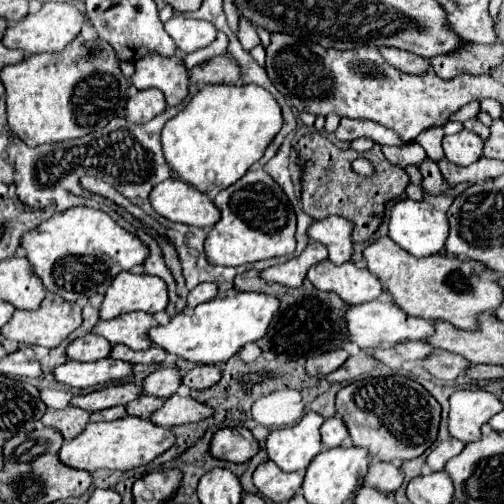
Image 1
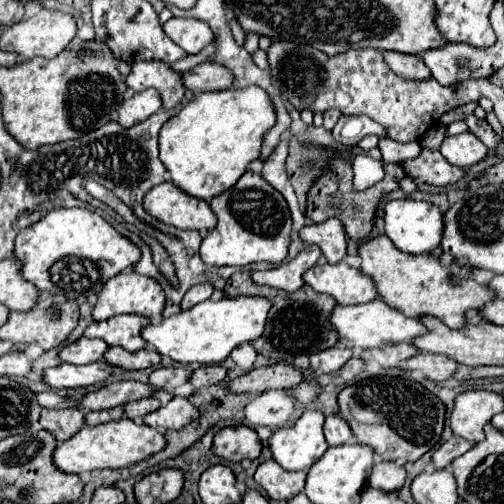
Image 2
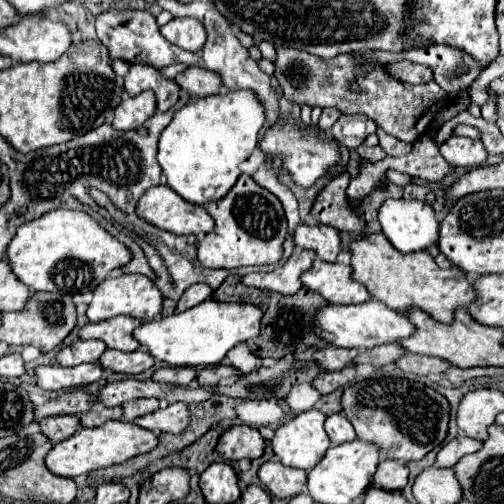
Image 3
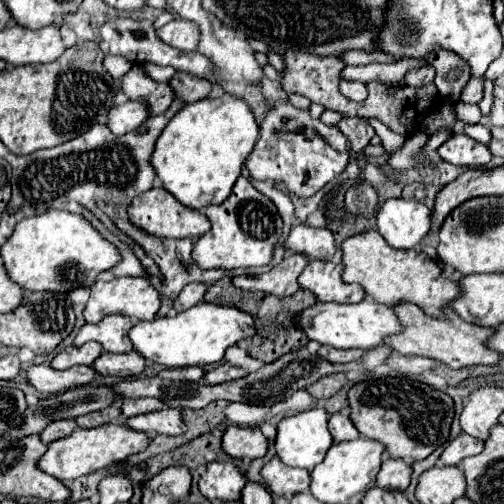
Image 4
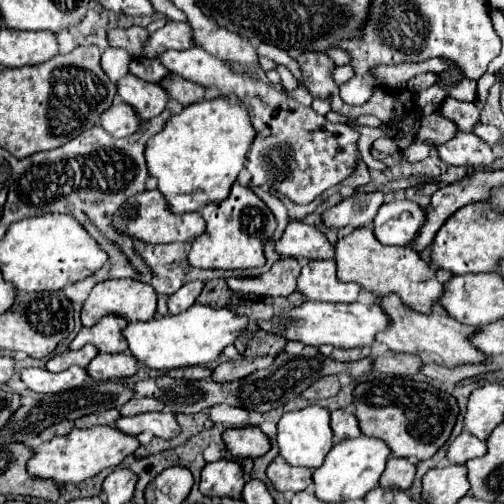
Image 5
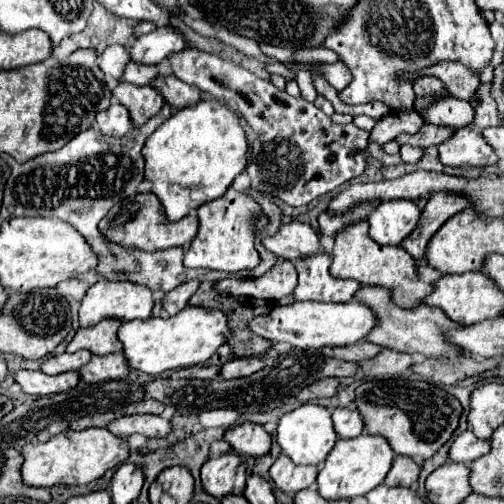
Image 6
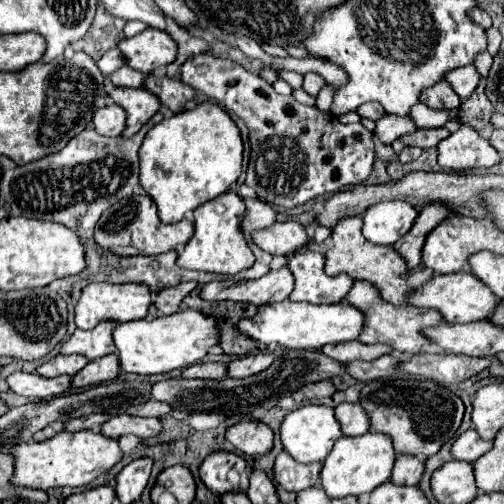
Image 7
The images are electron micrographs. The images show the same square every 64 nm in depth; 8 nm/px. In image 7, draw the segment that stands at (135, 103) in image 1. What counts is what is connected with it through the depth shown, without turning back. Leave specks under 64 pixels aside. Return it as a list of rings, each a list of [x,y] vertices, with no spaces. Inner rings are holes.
[[[108,104],[100,110],[94,112],[94,118],[92,118],[92,128],[102,134],[102,136],[120,136],[122,130],[126,126],[126,114],[120,106],[116,104]]]

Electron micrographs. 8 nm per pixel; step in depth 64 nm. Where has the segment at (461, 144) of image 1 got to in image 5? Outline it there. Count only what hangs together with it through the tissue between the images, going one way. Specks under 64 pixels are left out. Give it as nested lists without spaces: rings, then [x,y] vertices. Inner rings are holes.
[[[456,132],[452,140],[438,146],[438,154],[446,164],[466,168],[490,166],[496,160],[492,148],[474,132]]]

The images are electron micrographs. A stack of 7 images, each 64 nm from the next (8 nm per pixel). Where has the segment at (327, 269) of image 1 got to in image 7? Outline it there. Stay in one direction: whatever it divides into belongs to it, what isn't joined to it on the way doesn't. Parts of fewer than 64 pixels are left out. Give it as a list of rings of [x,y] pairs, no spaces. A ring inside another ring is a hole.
[[[304,250],[294,254],[288,262],[290,272],[294,274],[294,290],[290,294],[292,302],[310,302],[310,304],[336,304],[352,288],[350,276],[326,276],[324,274],[324,254],[316,250]]]

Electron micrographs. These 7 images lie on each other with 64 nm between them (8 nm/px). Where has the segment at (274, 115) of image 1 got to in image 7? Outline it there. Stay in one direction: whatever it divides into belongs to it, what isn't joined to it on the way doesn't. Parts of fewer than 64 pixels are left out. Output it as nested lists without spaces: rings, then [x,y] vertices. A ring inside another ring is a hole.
[[[202,102],[192,110],[178,112],[170,118],[164,118],[162,122],[158,122],[146,134],[146,138],[140,146],[138,158],[140,158],[140,186],[154,200],[160,222],[164,222],[164,224],[180,222],[206,200],[212,200],[212,198],[224,194],[230,188],[230,184],[238,180],[238,176],[242,172],[242,152],[244,152],[244,146],[242,146],[240,130],[216,102]]]

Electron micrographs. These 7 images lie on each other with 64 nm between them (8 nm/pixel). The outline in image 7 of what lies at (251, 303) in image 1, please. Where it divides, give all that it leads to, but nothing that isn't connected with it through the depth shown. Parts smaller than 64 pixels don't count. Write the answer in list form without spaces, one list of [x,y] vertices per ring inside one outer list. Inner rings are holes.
[[[182,310],[170,316],[158,316],[152,320],[134,320],[116,324],[114,346],[118,348],[118,360],[122,372],[132,374],[162,374],[176,368],[186,368],[200,362],[206,356],[206,350],[218,344],[218,328],[212,316],[204,316],[196,310]]]

